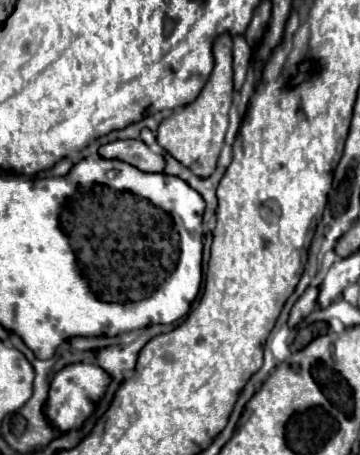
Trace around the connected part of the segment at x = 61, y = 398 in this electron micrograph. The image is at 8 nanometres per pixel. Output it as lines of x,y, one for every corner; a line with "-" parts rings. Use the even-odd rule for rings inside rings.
80,362
80,364
64,366
60,372
56,372
50,384
48,398
42,406
42,414
48,420
48,424
56,430
56,436
64,436
76,428
82,428
84,422
94,414
110,382
112,382
112,376
104,372
104,368
100,368
98,364

